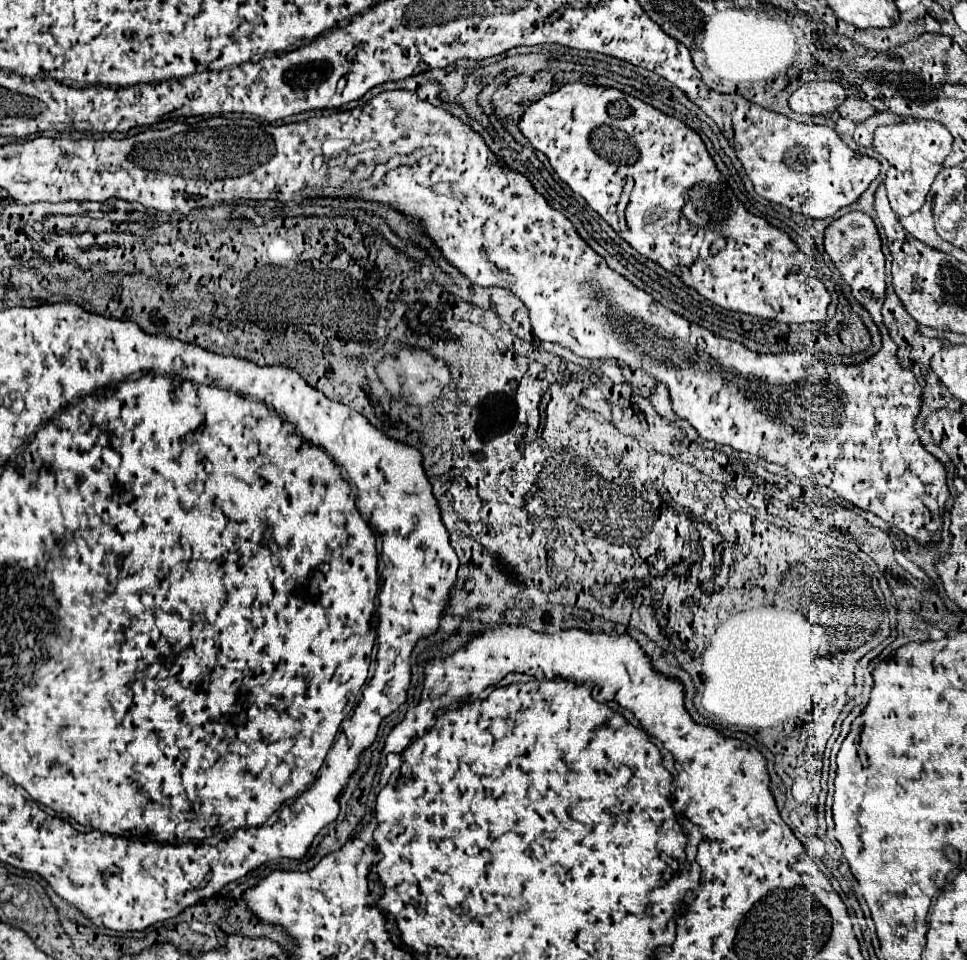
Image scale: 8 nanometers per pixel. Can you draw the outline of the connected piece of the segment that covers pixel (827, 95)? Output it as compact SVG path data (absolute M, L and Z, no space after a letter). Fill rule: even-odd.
M810 80L802 84L790 98L788 104L798 114L828 114L836 110L846 98L846 92L838 82L828 80Z

